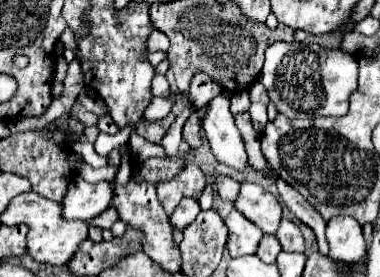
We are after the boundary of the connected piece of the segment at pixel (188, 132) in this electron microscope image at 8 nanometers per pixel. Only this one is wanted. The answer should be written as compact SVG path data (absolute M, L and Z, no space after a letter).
M199 109L197 113L193 113L183 127L183 141L191 147L191 149L199 149L203 145L203 135L201 135L201 117L203 117L203 109Z

